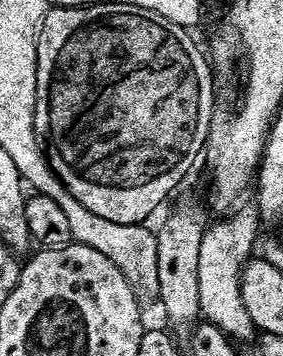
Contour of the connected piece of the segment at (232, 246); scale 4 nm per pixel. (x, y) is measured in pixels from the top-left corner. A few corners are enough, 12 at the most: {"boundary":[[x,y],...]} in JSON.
{"boundary":[[242,206],[200,240],[201,317],[253,339],[242,268],[260,215]]}

